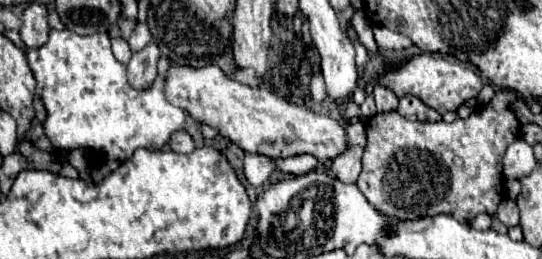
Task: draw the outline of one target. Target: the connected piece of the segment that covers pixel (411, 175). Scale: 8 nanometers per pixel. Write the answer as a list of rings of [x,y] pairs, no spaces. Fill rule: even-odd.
[[[500,89],[494,93],[488,105],[474,111],[468,119],[456,119],[452,123],[410,121],[398,111],[376,113],[366,121],[368,143],[362,157],[362,173],[356,183],[358,189],[378,211],[388,211],[388,215],[396,215],[398,219],[448,213],[460,223],[472,223],[480,213],[494,215],[500,201],[504,199],[502,157],[506,147],[520,137],[520,121],[510,107],[516,99],[518,95],[514,91]]]

